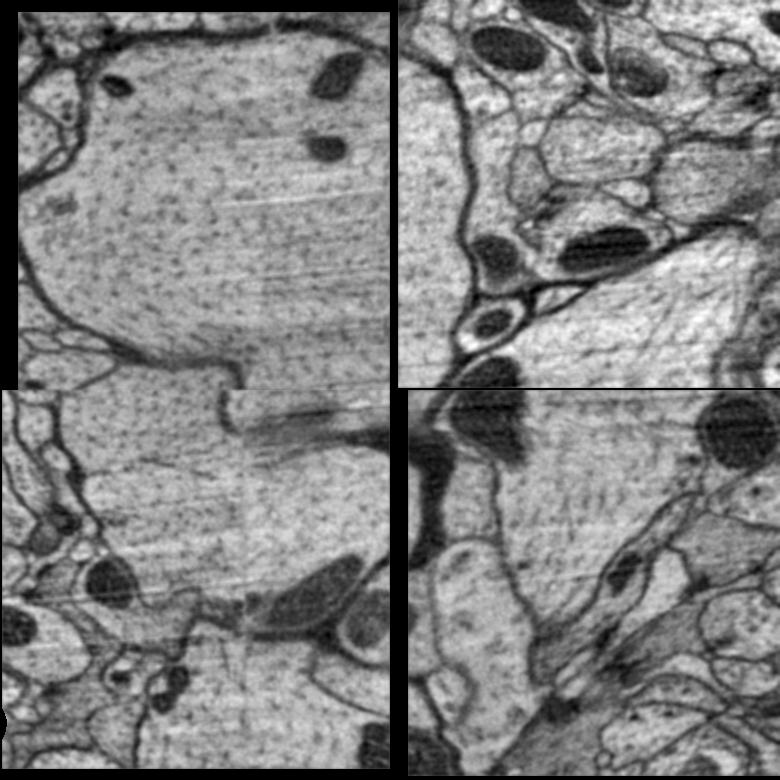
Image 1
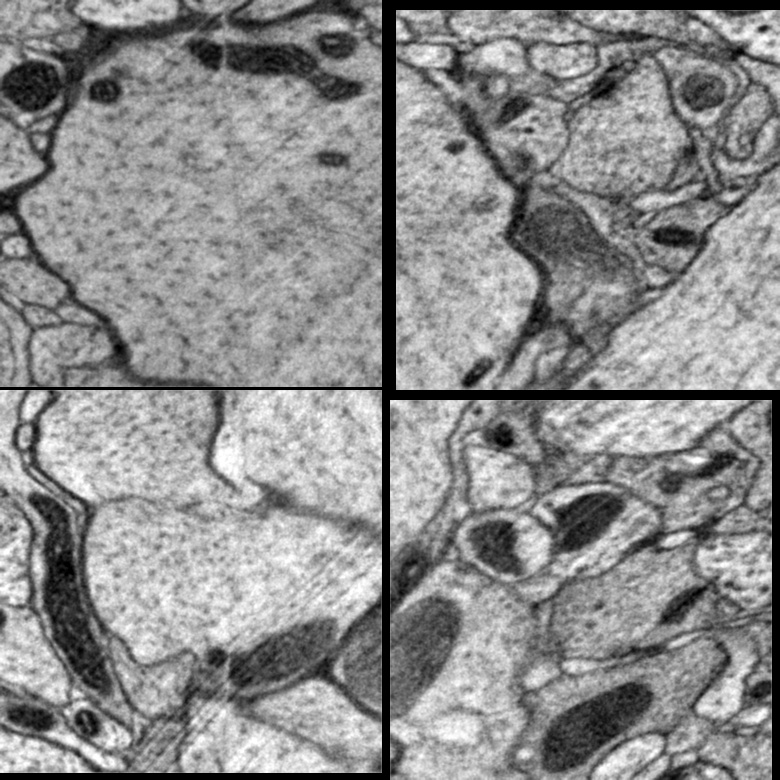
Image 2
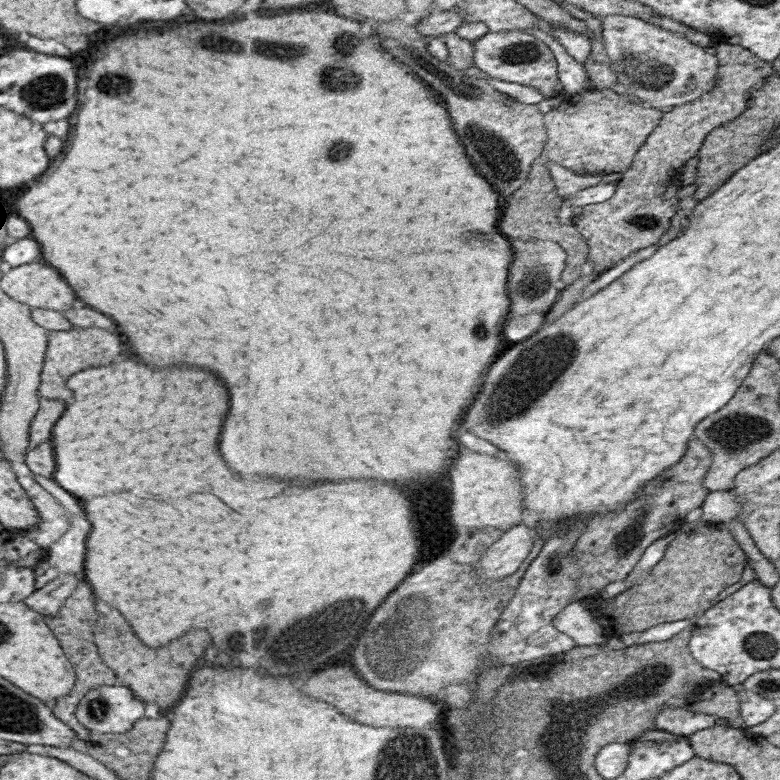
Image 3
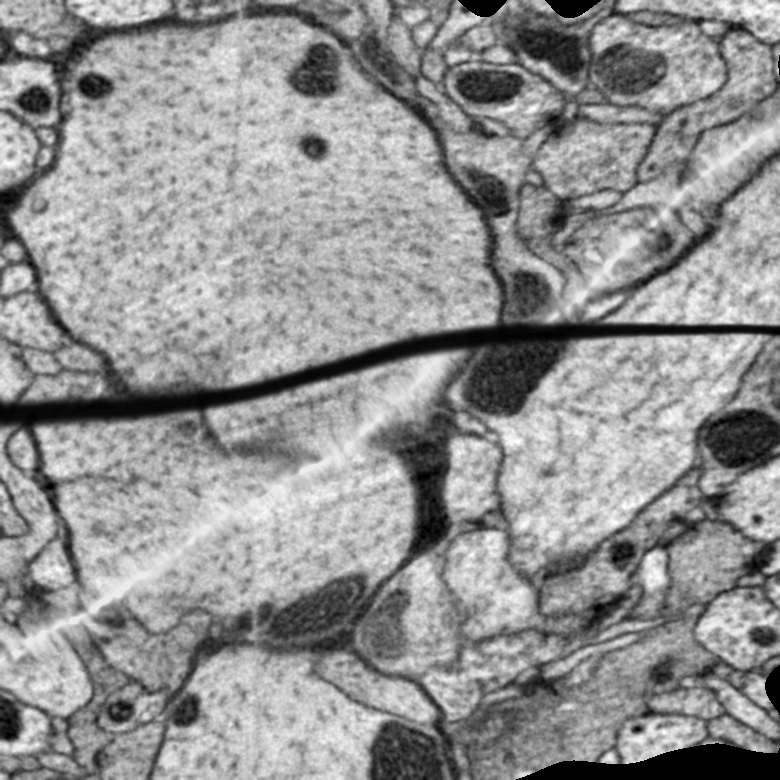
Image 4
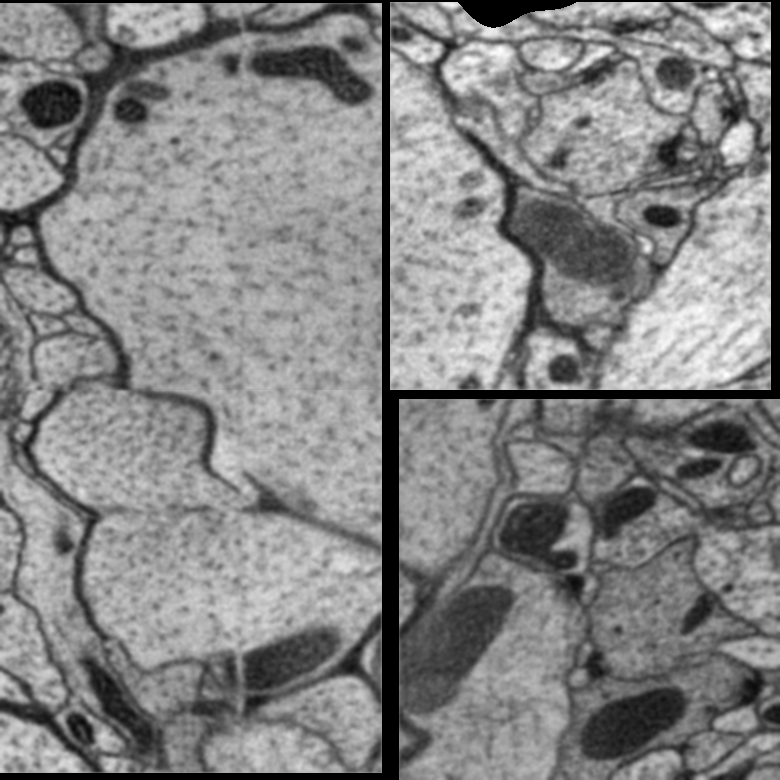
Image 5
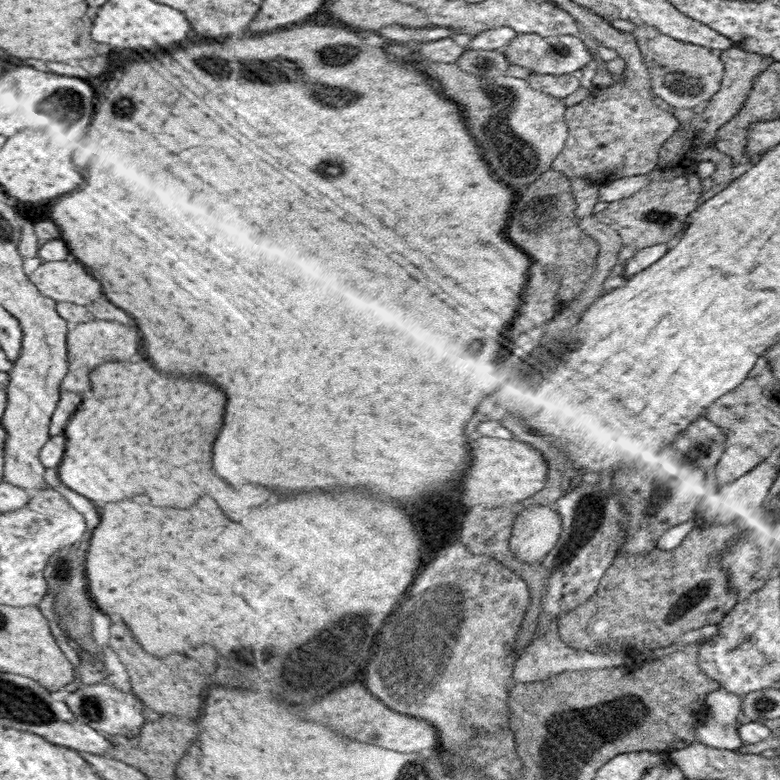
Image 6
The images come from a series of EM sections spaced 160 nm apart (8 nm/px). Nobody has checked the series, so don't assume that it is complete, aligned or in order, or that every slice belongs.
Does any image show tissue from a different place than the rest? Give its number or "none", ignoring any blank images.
none

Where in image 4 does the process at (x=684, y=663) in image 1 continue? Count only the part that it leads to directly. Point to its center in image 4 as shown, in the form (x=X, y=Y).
(x=741, y=707)

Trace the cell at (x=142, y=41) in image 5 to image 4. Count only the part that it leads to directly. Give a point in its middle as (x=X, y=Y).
(x=105, y=0)

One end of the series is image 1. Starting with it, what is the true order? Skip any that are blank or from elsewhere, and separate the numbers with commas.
1, 4, 3, 6, 2, 5

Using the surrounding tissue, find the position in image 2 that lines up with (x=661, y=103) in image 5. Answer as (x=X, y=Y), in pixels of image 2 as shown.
(x=692, y=113)

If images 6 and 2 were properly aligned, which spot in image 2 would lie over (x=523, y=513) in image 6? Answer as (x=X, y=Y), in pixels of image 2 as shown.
(x=494, y=535)

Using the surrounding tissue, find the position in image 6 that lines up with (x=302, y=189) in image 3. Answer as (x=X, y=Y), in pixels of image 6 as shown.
(x=291, y=194)

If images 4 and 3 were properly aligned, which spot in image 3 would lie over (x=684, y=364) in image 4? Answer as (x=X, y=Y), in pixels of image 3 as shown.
(x=671, y=366)

